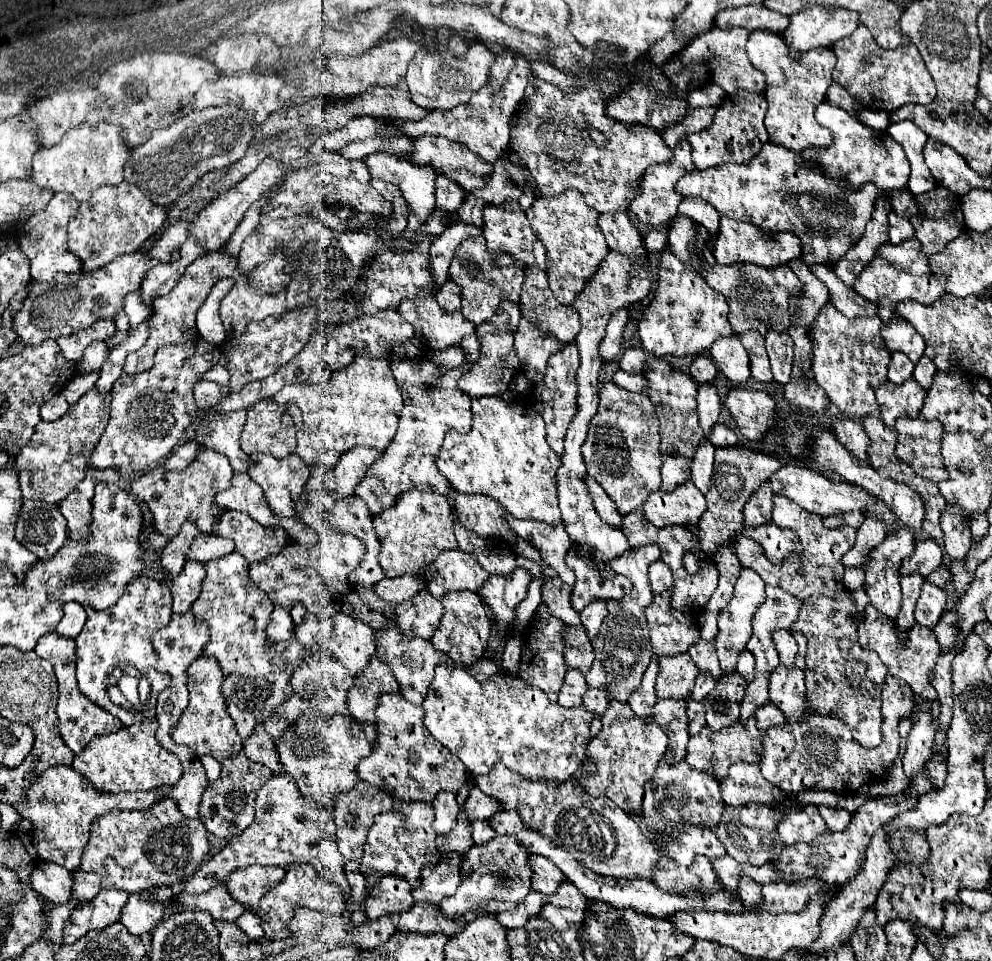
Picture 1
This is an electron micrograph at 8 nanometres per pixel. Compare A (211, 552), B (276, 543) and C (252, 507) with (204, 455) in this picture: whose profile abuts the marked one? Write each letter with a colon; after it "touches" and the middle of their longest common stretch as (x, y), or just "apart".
A: touches (206, 533)
B: touches (218, 522)
C: touches (220, 491)

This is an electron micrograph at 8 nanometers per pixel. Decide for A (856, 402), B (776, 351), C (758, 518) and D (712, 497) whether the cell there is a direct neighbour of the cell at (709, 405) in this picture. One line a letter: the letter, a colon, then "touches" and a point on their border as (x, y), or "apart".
A: apart
B: apart
C: apart
D: apart

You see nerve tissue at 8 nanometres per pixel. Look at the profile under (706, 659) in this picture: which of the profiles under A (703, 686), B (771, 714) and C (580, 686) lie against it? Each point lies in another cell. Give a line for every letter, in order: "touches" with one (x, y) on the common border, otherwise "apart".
A: touches (709, 673)
B: apart
C: apart

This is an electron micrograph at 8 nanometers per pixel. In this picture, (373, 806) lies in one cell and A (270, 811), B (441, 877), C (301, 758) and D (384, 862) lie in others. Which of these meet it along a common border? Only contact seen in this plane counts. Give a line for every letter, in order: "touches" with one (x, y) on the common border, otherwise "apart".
A: touches (336, 843)
B: apart
C: touches (345, 792)
D: touches (365, 838)

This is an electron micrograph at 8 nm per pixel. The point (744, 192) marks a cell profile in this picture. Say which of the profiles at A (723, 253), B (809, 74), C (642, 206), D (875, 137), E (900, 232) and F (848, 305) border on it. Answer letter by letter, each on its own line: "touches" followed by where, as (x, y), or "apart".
A: touches (768, 231)
B: touches (785, 146)
C: touches (679, 180)
D: touches (875, 187)
E: touches (898, 214)
F: touches (822, 264)

